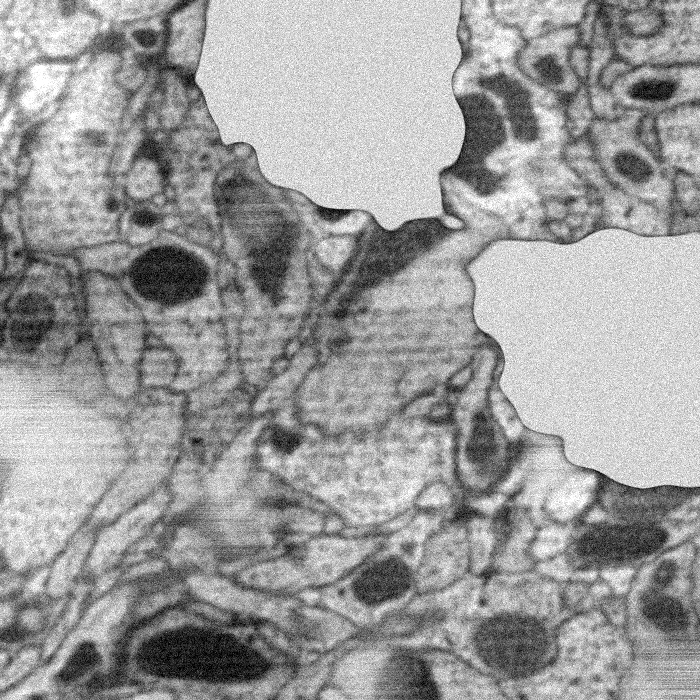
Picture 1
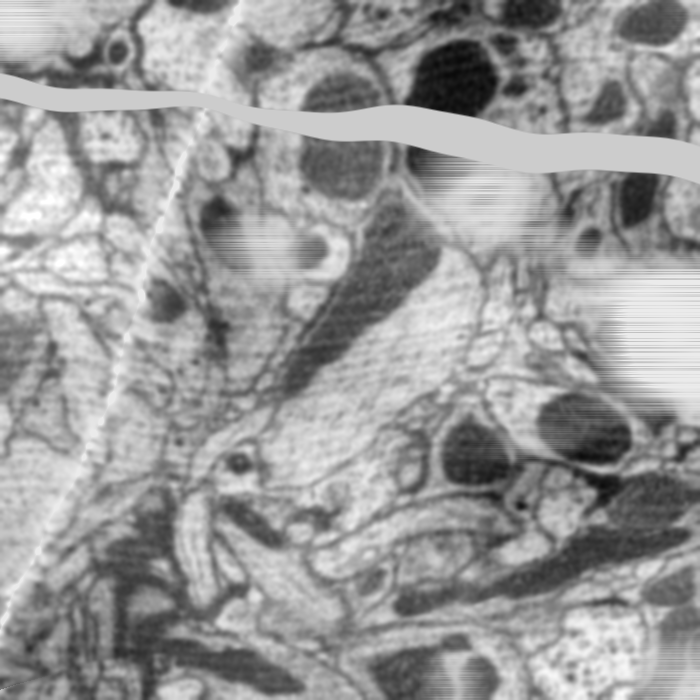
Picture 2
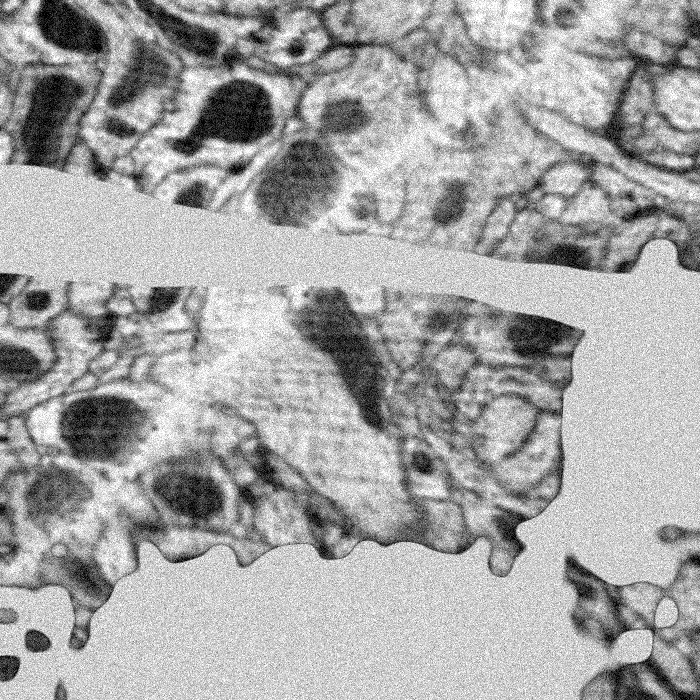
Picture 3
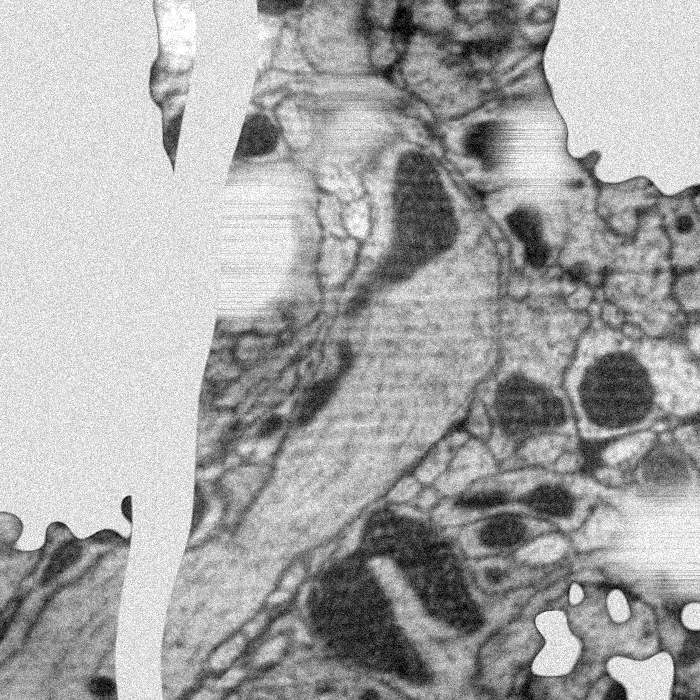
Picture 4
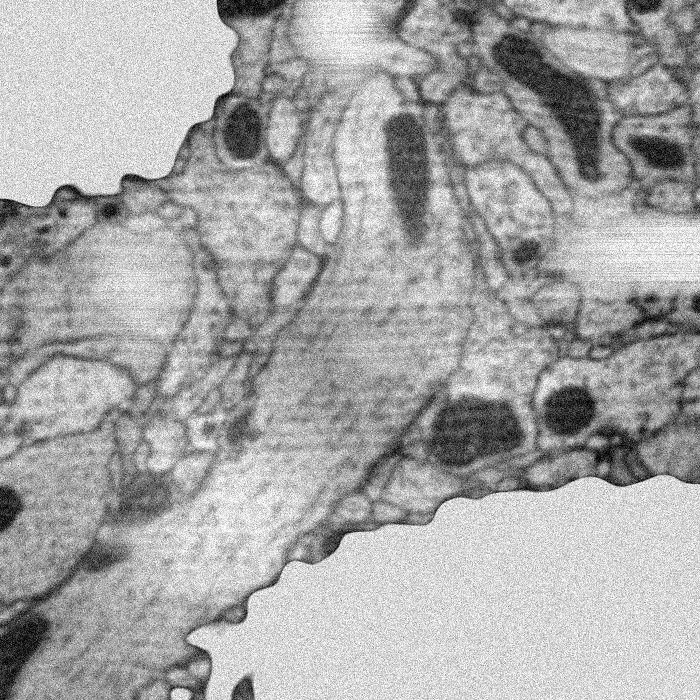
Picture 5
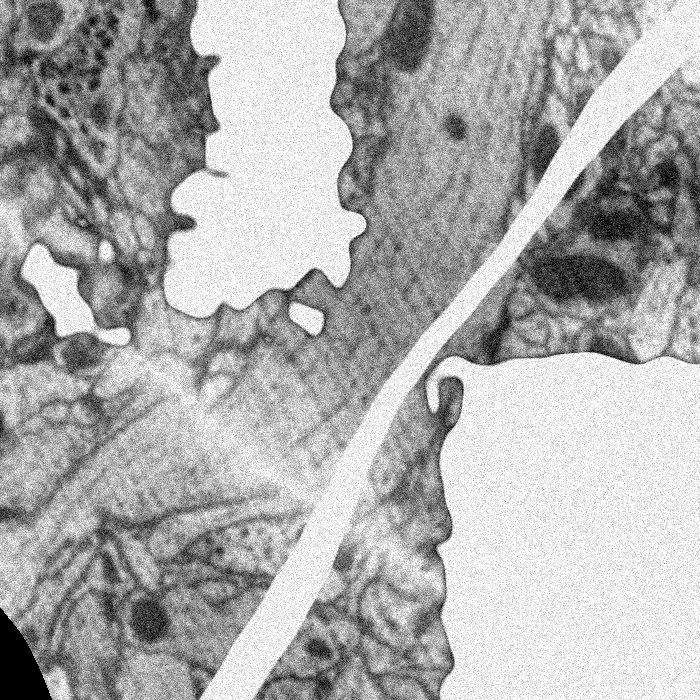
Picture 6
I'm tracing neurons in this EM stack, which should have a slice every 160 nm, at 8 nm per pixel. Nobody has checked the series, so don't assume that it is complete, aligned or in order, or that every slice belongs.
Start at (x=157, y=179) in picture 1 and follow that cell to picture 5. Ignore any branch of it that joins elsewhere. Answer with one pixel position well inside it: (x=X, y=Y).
(x=140, y=198)

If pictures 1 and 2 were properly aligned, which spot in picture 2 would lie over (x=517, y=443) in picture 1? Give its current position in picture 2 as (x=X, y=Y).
(x=515, y=443)

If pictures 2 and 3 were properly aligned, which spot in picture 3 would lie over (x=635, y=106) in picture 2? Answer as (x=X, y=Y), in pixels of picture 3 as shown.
(x=74, y=117)

